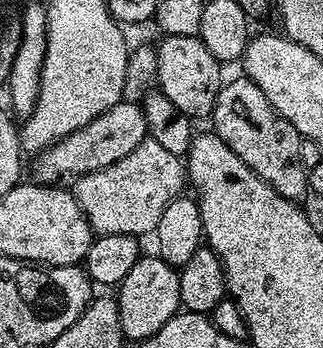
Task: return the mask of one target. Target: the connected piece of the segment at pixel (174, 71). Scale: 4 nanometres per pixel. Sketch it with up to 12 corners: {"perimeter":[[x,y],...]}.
{"perimeter":[[165,36],[155,84],[178,111],[207,118],[221,62],[199,37]]}

